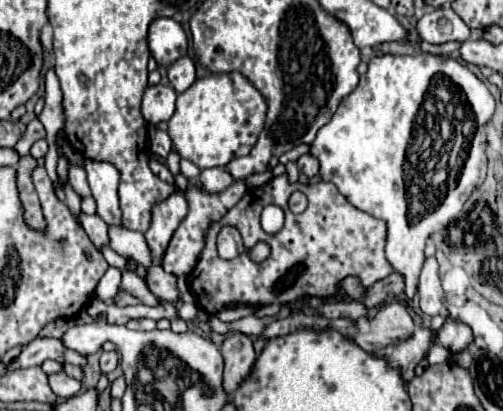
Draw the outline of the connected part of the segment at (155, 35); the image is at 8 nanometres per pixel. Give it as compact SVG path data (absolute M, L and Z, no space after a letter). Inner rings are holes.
M160 17L150 23L148 45L150 45L150 53L156 59L156 63L168 67L176 59L186 55L188 39L180 23L168 17Z

